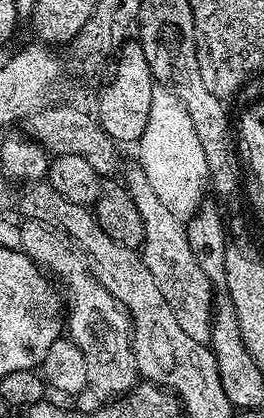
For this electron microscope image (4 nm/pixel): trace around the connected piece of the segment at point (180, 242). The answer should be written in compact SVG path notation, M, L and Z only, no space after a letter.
M134 164L127 168L124 185L140 212L140 218L144 220L144 241L140 253L144 264L148 264L148 272L152 272L152 280L156 280L160 292L164 292L168 308L176 312L180 328L184 328L184 332L188 332L192 340L209 343L212 338L210 325L214 322L216 286L198 262L198 256L186 235L183 219L169 211L160 196L156 196L156 191L153 190L152 184L148 184L148 176L144 176L141 165Z

